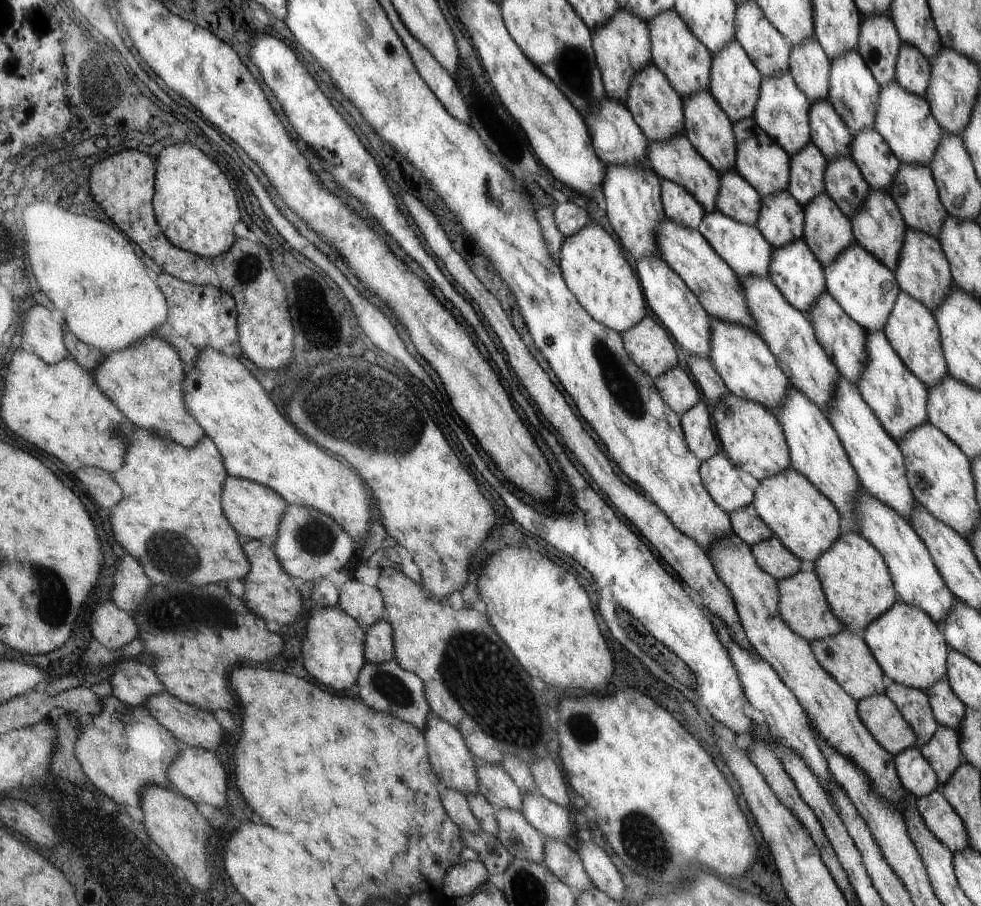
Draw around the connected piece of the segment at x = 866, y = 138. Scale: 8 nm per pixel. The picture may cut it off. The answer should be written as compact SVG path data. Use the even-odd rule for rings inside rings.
M872 128L853 133L852 153L849 156L861 168L863 178L871 188L889 191L900 167L890 144Z

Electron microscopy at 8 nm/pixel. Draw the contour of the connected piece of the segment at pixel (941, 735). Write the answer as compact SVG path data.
M939 724L935 737L919 747L924 758L935 768L941 787L951 781L952 774L963 762L961 740L958 730Z

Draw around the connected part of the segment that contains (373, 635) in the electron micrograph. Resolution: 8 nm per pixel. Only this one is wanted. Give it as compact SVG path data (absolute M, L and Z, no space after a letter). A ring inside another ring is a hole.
M380 620L365 628L366 662L381 663L395 658L394 630L386 620Z

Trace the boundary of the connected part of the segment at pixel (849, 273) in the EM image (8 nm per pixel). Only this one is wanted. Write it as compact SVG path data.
M853 241L835 262L828 264L826 278L827 292L834 296L836 302L864 331L878 332L887 326L888 318L891 317L895 302L902 291L895 272L870 251L864 250L864 246Z

